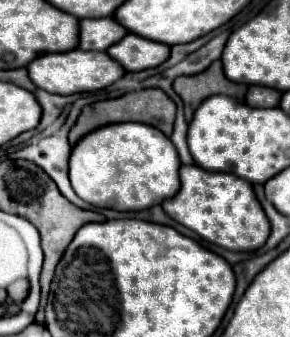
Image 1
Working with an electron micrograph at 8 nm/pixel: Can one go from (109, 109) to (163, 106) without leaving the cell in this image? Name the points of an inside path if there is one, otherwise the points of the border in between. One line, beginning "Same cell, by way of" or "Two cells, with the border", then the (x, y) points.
Same cell, by way of (136, 107)

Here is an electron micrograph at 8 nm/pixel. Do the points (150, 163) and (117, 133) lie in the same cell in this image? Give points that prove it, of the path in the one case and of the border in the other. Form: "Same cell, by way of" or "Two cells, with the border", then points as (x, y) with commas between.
Same cell, by way of (153, 166), (154, 147), (146, 138)

